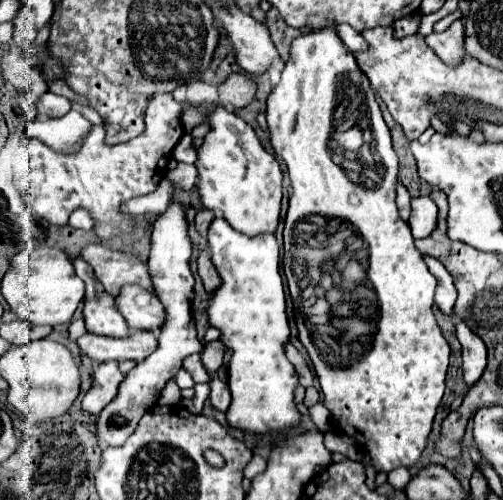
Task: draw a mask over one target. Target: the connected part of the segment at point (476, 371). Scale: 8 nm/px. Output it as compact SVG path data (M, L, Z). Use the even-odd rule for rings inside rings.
M457 323L457 337L463 345L463 379L471 387L485 371L487 347L465 323Z

